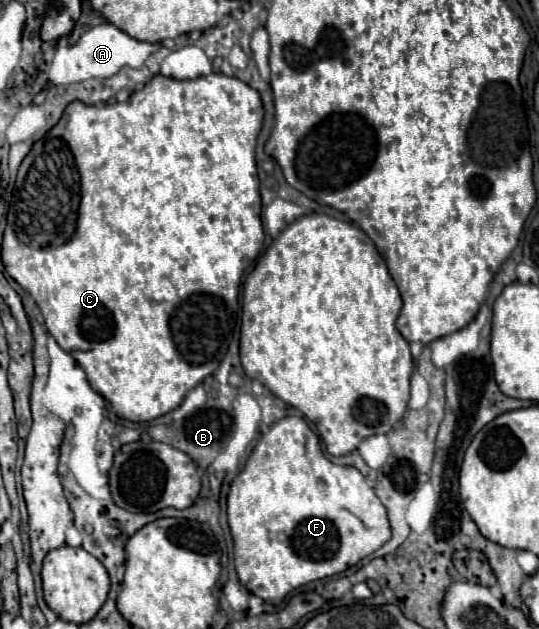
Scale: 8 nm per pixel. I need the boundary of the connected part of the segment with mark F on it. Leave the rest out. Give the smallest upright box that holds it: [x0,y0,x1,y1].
[227,417,391,605]

